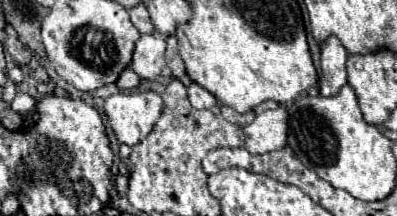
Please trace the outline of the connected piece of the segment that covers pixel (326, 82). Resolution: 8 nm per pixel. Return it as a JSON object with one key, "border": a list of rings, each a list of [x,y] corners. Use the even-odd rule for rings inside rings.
{"border":[[[330,35],[322,43],[322,57],[320,57],[321,71],[319,73],[320,95],[336,95],[342,85],[346,85],[346,57],[348,51],[340,43],[338,37]]]}

